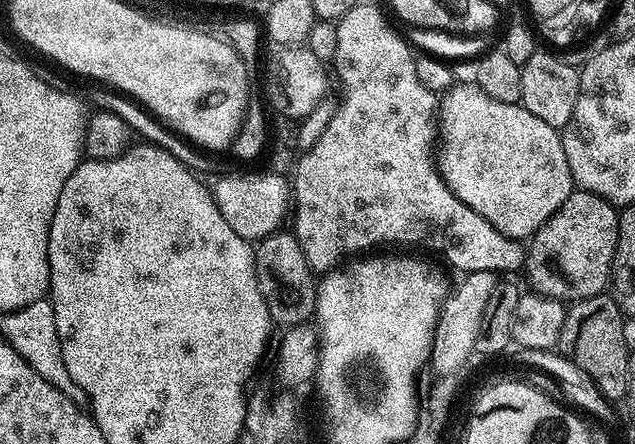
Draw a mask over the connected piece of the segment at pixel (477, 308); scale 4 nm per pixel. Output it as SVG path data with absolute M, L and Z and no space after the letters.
M494 271L466 273L464 279L456 289L452 289L440 307L429 357L429 366L434 370L432 373L438 377L450 377L466 365L486 319L488 300L499 286Z

